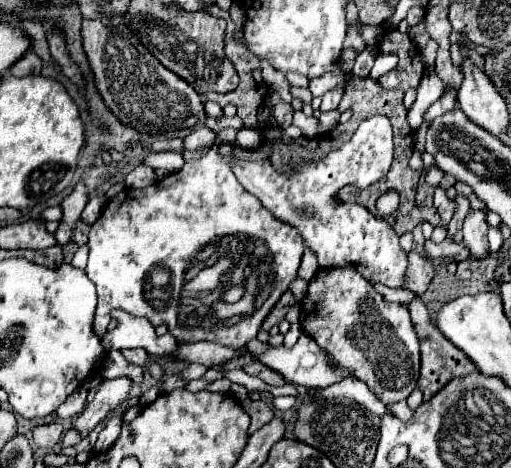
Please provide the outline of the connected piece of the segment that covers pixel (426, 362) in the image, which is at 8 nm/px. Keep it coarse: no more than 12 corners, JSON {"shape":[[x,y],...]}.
{"shape":[[417,296],[409,304],[421,342],[423,400],[473,362],[453,346]]}

